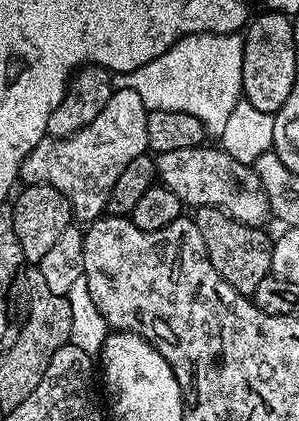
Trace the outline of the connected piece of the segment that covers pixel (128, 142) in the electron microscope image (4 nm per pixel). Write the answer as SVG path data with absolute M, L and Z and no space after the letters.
M118 88L111 94L107 106L99 110L93 124L83 126L70 136L58 136L50 139L49 160L32 161L30 166L22 167L19 176L26 185L50 184L63 198L67 198L74 221L85 220L92 222L102 219L107 198L111 194L111 186L123 174L134 158L146 155L149 143L147 142L147 118L150 109L146 108L143 98L135 94L130 88Z

